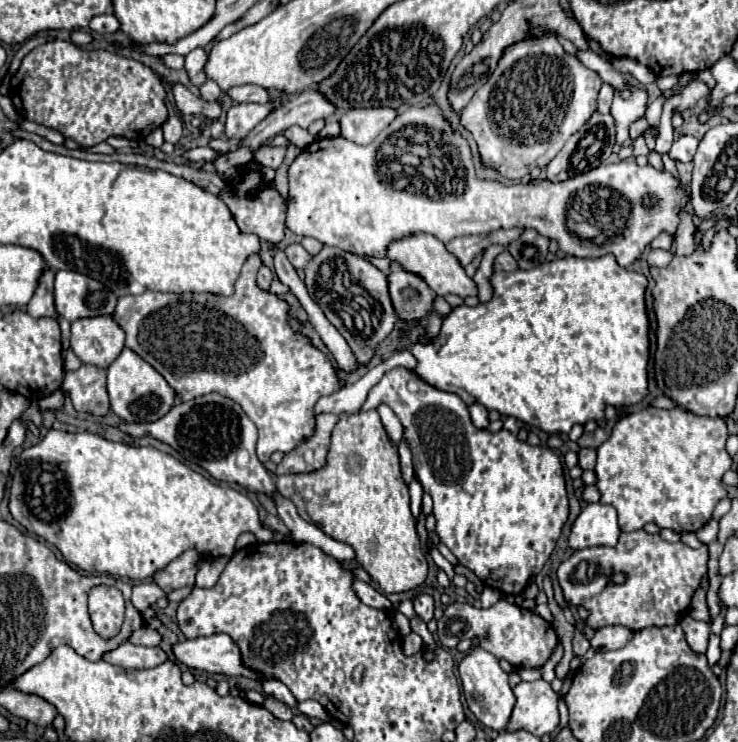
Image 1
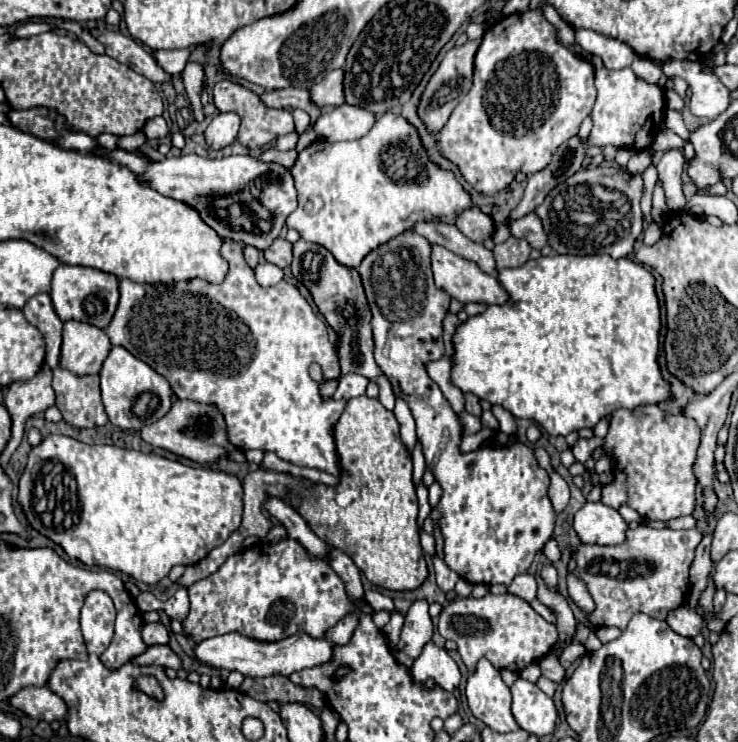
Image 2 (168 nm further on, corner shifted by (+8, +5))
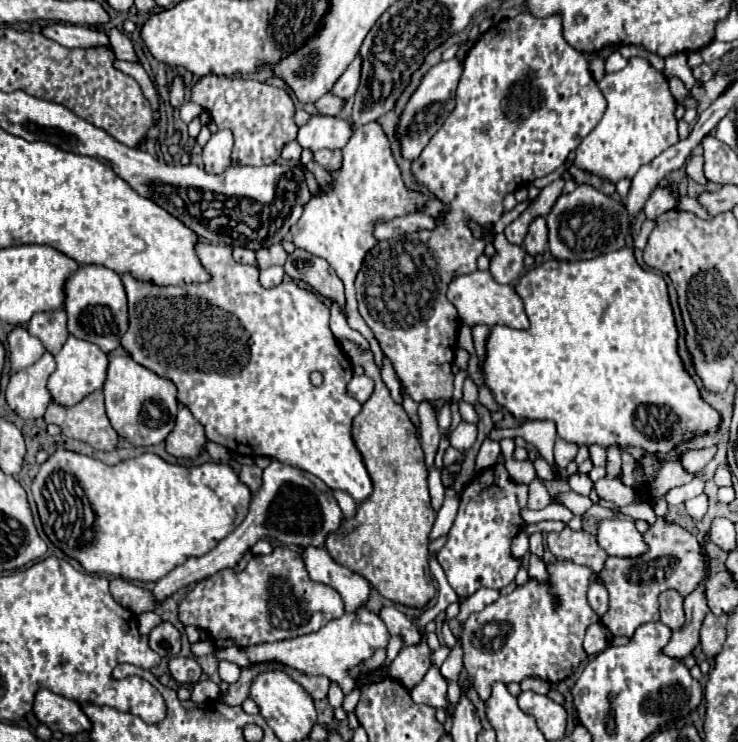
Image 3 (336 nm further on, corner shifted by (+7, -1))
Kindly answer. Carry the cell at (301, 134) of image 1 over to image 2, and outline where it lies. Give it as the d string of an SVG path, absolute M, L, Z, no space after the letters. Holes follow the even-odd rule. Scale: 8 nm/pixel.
M223 78L221 82L215 84L213 90L213 100L217 110L221 112L237 112L241 116L241 130L239 130L239 144L243 144L245 148L261 148L265 144L269 144L273 138L283 136L293 132L293 116L289 110L271 110L267 106L263 106L259 102L259 96L253 94L251 90Z

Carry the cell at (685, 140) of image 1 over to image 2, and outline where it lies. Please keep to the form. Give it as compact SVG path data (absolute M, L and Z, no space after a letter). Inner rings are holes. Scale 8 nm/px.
M675 148L667 150L657 164L657 172L659 172L659 178L663 180L663 188L667 196L667 206L677 212L685 210L685 196L681 192L683 166L685 166L685 156L681 150L675 150Z

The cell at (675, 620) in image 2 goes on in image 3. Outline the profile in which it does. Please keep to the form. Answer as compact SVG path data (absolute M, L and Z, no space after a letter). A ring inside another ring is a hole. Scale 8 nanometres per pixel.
M666 590L660 594L660 620L676 630L684 626L684 596L680 596L676 590Z

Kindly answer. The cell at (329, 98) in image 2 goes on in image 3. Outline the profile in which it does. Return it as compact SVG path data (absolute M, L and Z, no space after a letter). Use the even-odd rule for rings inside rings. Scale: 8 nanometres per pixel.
M360 54L354 58L354 62L346 68L346 72L338 78L338 82L332 88L332 94L340 96L340 98L350 98L356 94L358 90L358 82L360 82L360 70L362 70L362 58Z

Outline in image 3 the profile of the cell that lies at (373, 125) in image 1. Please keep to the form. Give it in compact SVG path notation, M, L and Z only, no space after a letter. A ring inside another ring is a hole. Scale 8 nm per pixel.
M312 116L308 124L298 130L296 142L312 152L322 148L344 148L352 136L350 122L338 116Z

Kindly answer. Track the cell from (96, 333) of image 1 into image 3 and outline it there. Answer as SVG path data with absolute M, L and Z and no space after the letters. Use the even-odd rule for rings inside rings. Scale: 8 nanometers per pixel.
M70 336L64 344L64 348L56 354L56 370L48 378L48 392L52 396L52 402L58 406L74 406L88 394L100 390L106 380L106 368L108 368L108 356L96 348L96 344L86 340L76 340Z

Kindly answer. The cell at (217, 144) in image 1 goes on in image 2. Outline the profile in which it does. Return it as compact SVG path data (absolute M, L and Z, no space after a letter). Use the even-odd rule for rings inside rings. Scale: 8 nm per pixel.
M293 110L293 118L295 118L295 132L297 134L301 134L311 122L311 118L309 118L309 114L305 110Z

